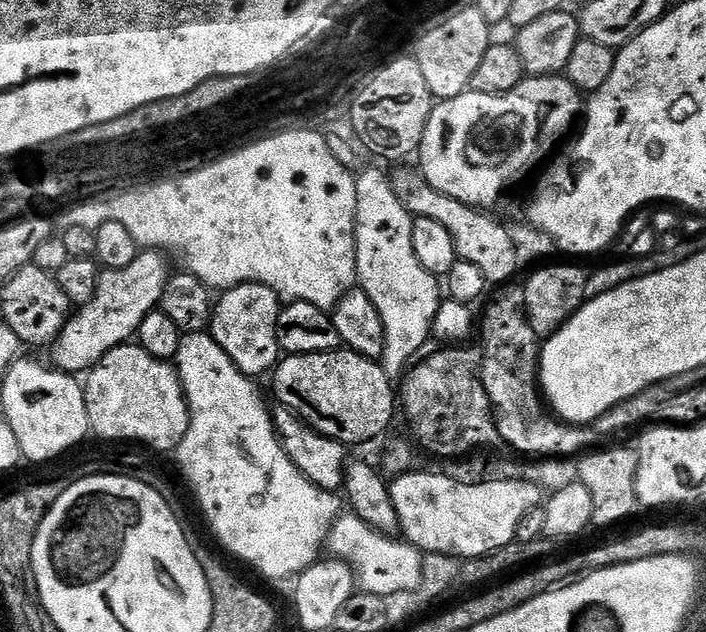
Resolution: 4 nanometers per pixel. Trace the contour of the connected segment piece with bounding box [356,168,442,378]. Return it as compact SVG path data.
M380 168L366 169L364 173L356 176L356 193L356 279L359 287L363 288L370 298L370 302L378 306L378 314L382 316L382 326L386 332L386 348L382 357L384 373L390 378L396 378L396 375L399 377L405 371L406 365L413 359L411 356L432 336L434 314L438 314L442 299L442 284L437 277L424 269L422 262L418 262L418 254L414 254L414 218L406 210L406 206L398 202L398 194L394 194L389 175L386 172L384 174Z

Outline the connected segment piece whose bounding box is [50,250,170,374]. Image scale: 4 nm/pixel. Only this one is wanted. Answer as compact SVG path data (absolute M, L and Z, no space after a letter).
M144 250L134 258L134 262L130 262L130 266L122 266L122 270L110 268L101 271L98 290L92 301L83 305L75 314L69 315L68 324L50 346L53 360L51 363L61 372L84 374L95 368L107 352L114 350L120 344L129 343L139 333L142 318L146 318L146 314L153 311L159 305L160 299L164 297L164 288L170 279L168 260L169 257L159 250Z

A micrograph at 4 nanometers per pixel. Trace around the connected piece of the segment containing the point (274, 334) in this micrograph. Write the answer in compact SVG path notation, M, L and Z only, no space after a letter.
M240 284L227 289L221 300L215 301L210 321L210 334L226 350L230 362L238 366L245 376L260 378L260 375L271 373L281 359L278 342L278 314L282 301L270 286L261 284Z

